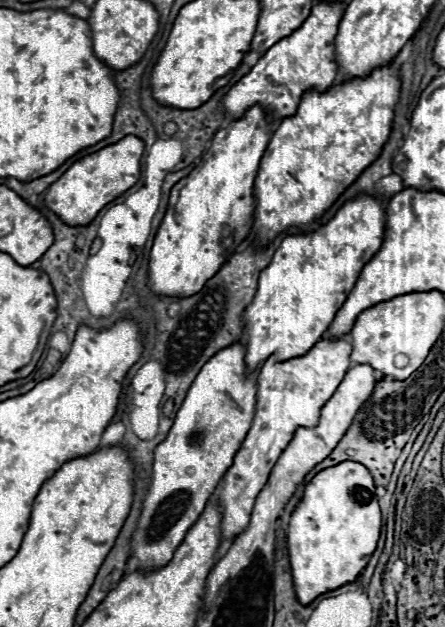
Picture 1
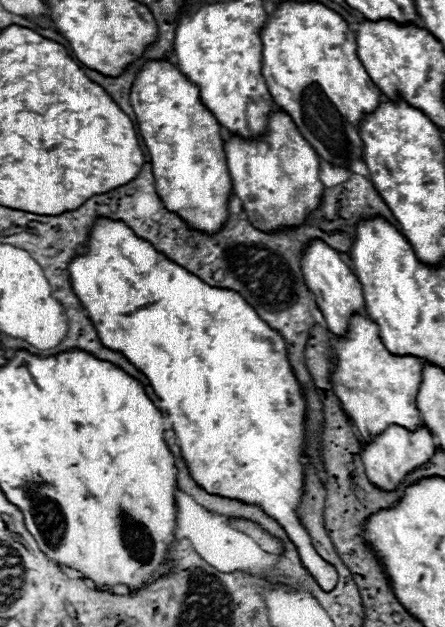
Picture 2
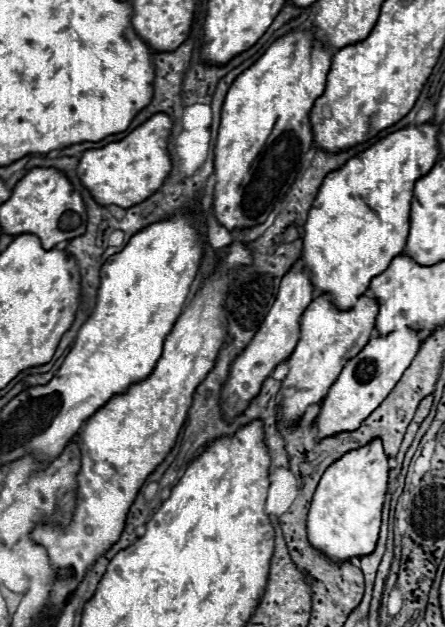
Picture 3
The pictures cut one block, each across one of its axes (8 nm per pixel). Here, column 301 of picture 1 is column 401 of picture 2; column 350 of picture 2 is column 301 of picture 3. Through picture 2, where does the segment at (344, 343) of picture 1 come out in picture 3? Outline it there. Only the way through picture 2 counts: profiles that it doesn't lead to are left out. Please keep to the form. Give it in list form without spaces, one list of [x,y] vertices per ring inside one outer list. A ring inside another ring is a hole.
[[[318,296],[306,308],[300,320],[300,338],[288,358],[288,374],[282,380],[282,422],[286,426],[298,424],[306,414],[308,406],[318,404],[326,398],[330,386],[336,382],[344,364],[354,358],[366,346],[372,336],[374,320],[378,314],[378,304],[374,298],[360,296],[356,306],[348,312],[340,312],[332,306],[330,296]]]

